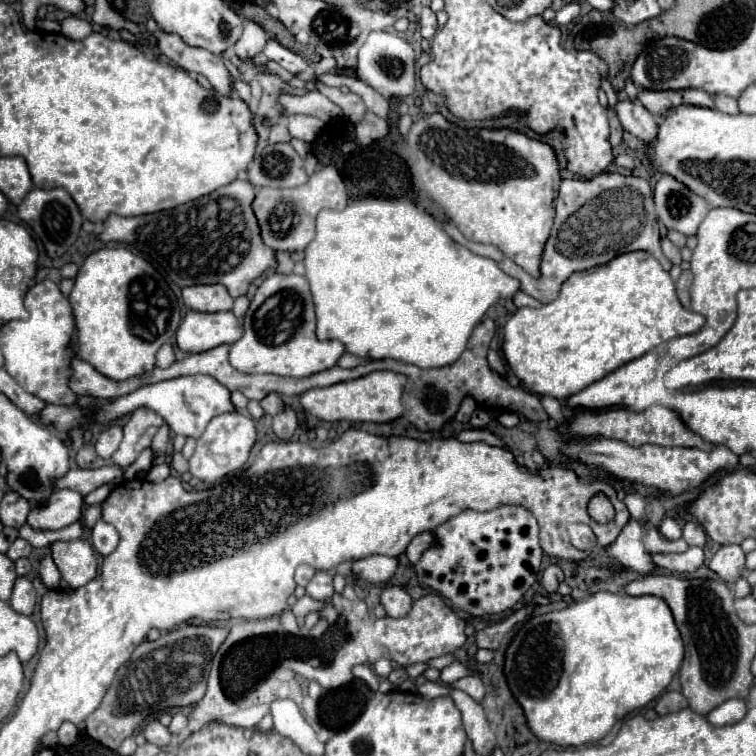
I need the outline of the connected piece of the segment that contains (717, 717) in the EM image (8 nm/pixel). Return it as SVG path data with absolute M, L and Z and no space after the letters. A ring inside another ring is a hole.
M729 699L721 703L717 709L707 713L707 721L713 725L731 725L741 721L745 715L745 703L741 699Z

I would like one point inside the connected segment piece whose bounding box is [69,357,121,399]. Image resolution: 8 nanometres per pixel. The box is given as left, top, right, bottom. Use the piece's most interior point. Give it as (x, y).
(86, 381)

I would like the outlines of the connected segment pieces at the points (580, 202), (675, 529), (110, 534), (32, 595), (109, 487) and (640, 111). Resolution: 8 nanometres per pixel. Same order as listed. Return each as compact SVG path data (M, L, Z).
M601 173L595 179L563 179L559 195L555 199L555 209L557 209L557 217L555 217L551 237L543 251L539 279L531 277L525 269L521 269L511 259L507 259L497 247L467 241L455 225L443 223L443 229L445 233L449 233L449 237L453 237L453 241L465 245L473 253L497 261L497 265L501 265L505 273L519 279L521 291L539 299L541 303L551 303L553 299L557 299L563 281L571 273L609 263L617 255L629 251L647 251L663 265L665 271L671 269L669 259L661 251L659 223L657 223L653 195L647 179L635 175L621 175L621 173Z
M667 517L667 519L663 519L663 523L661 523L661 527L659 527L659 533L661 533L665 539L679 539L679 537L681 537L681 527L677 525L675 519Z
M97 521L97 525L93 527L93 547L97 553L101 555L109 555L117 545L119 545L119 533L117 529L113 529L113 525L105 523L105 521Z
M17 577L17 583L13 587L13 595L11 595L11 607L21 613L21 615L31 615L37 603L37 593L35 587L29 579L25 577Z
M106 484L99 487L95 491L92 491L91 493L87 494L87 497L85 497L85 505L95 505L95 503L103 503L103 501L107 499L113 489L115 489L114 484Z
M619 101L615 111L625 131L641 139L645 145L653 145L659 129L657 117L653 113L649 113L641 103L631 103L631 101Z

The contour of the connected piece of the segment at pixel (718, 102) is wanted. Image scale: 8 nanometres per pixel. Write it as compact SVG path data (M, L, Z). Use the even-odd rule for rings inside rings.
M715 95L713 99L715 99L715 107L717 107L717 111L727 113L727 115L737 115L737 113L739 113L737 99L727 97L727 95Z

